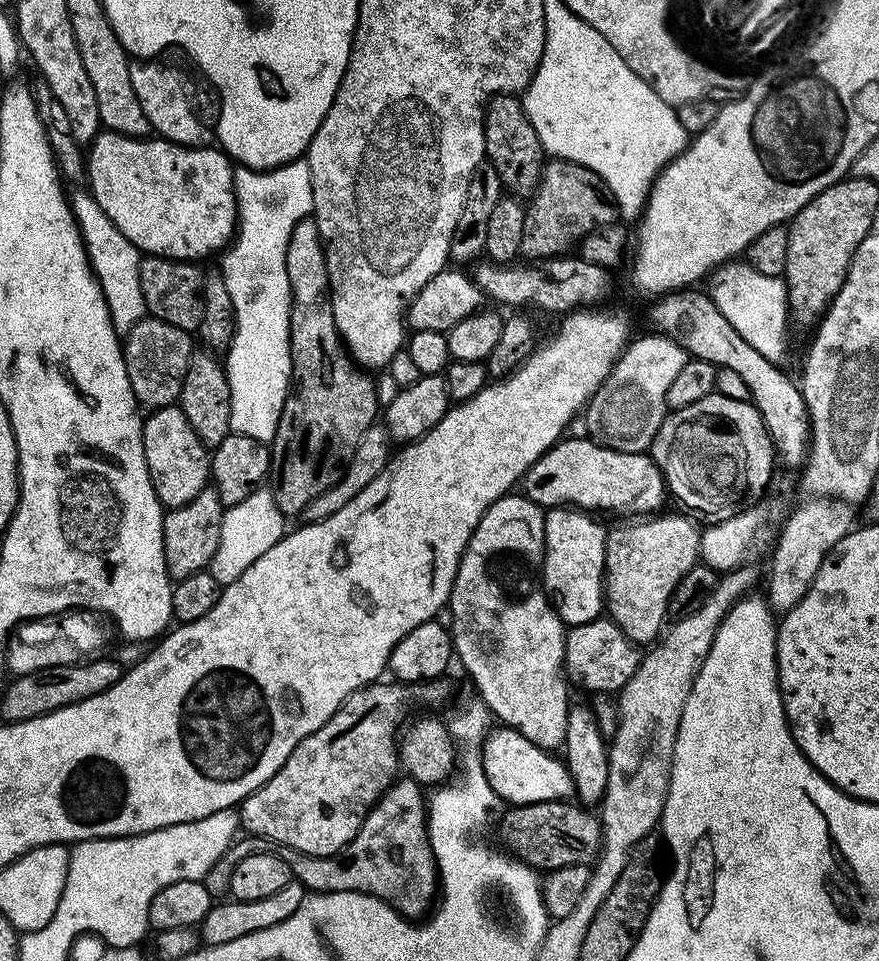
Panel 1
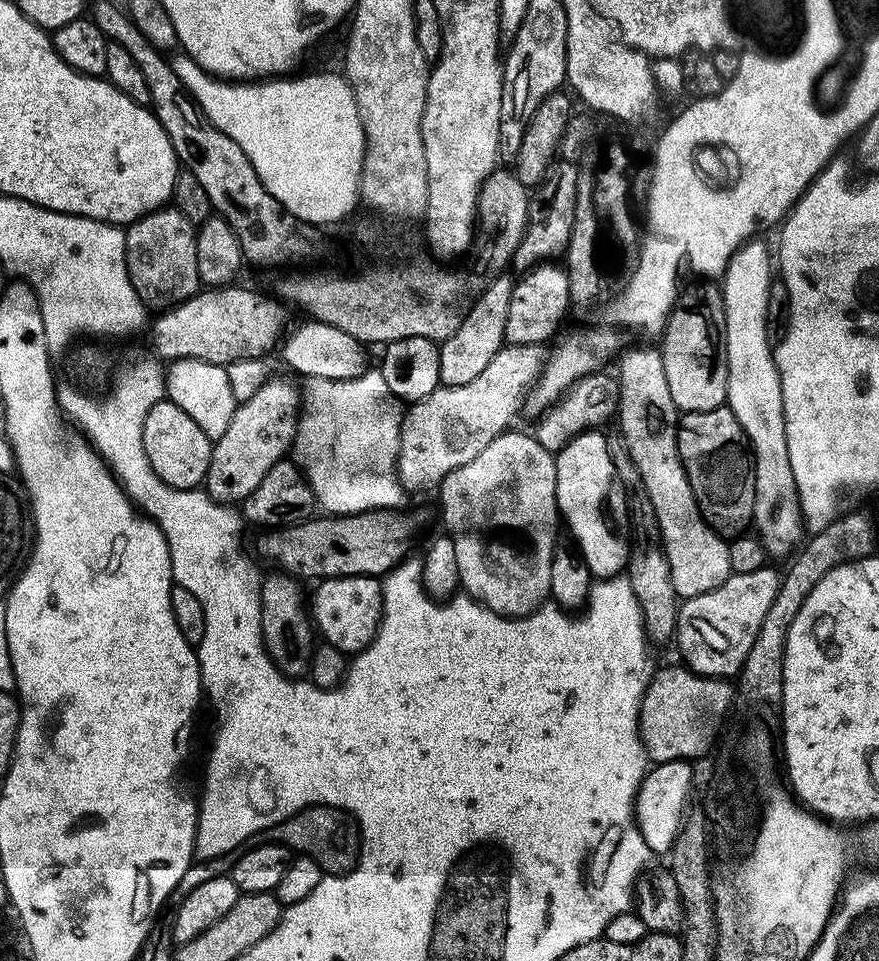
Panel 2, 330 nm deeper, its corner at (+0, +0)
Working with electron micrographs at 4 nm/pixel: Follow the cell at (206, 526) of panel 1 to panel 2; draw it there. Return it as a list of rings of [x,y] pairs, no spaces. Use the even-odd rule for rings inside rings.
[[[275,378],[265,380],[254,395],[239,401],[234,418],[230,418],[230,426],[226,426],[226,434],[222,434],[222,438],[218,438],[212,446],[210,466],[203,482],[208,495],[229,506],[244,501],[254,486],[262,482],[266,470],[285,459],[292,447],[301,408],[301,389],[295,388],[288,380]]]

